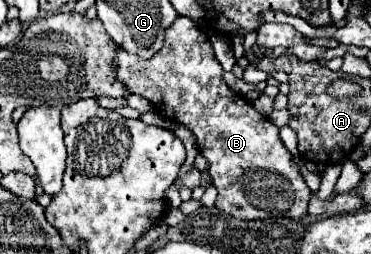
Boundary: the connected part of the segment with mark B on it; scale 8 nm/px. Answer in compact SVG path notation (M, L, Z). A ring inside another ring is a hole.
M177 17L175 23L167 29L163 49L157 51L151 59L139 59L121 47L115 49L115 77L125 83L129 93L137 93L151 101L165 117L175 119L177 123L191 129L197 137L201 155L207 159L211 183L219 191L215 207L223 209L227 215L237 219L267 219L267 217L291 217L303 219L307 215L307 203L311 191L303 181L297 165L291 159L291 153L279 139L279 129L263 115L259 115L253 105L239 93L231 91L223 81L223 69L213 55L209 39L199 31L199 27L189 17Z

